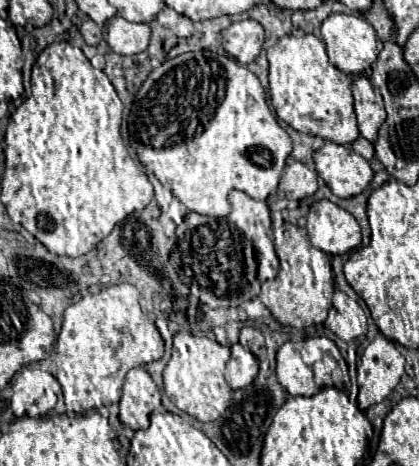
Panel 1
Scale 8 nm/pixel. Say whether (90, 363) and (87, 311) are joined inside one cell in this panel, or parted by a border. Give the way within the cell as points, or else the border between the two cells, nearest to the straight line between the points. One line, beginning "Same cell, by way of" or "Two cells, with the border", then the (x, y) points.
Same cell, by way of (89, 363)

